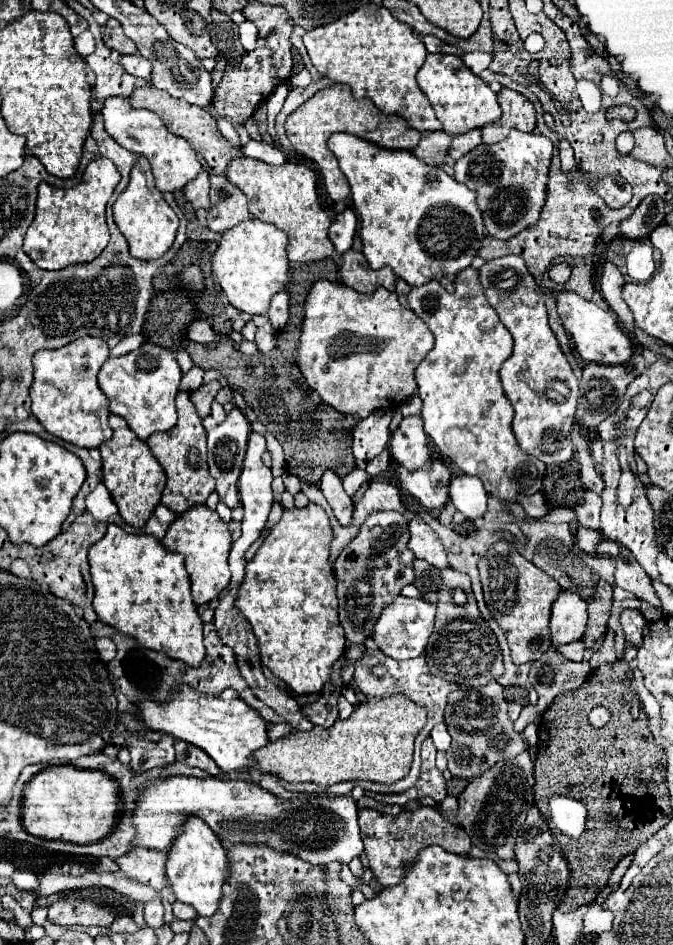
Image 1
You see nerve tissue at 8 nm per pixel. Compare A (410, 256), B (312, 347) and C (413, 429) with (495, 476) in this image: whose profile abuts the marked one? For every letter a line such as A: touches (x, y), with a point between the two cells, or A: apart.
A: touches (428, 282)
B: touches (429, 351)
C: touches (424, 429)

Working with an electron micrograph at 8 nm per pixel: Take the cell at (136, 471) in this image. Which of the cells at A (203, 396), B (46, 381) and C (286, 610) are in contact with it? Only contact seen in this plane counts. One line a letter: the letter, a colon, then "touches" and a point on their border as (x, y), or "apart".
A: apart
B: touches (110, 429)
C: apart

